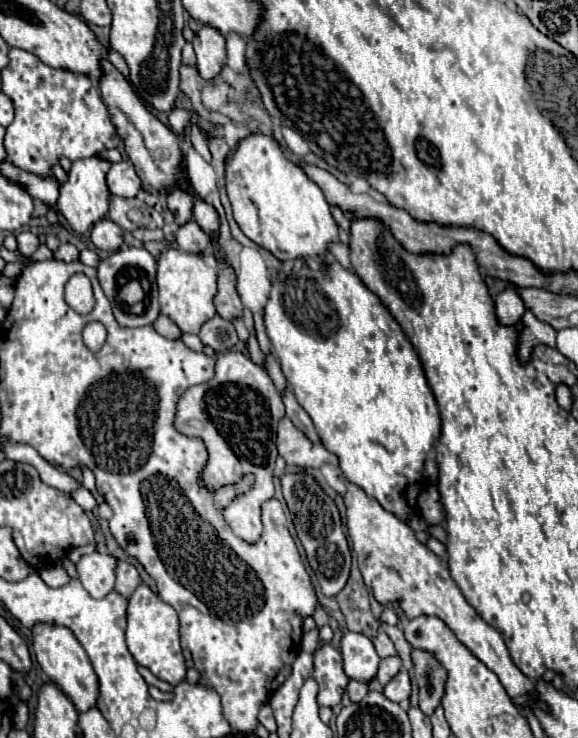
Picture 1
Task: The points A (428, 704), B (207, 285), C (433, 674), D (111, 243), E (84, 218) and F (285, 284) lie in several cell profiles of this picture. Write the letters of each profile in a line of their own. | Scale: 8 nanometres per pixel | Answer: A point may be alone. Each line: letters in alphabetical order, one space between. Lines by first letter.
A C
B
D
E
F

